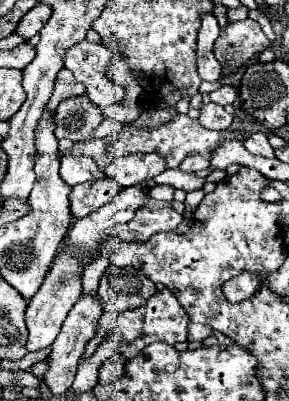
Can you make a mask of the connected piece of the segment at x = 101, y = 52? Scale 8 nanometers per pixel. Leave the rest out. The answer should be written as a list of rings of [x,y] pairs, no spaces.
[[[82,41],[68,49],[64,63],[76,77],[76,81],[84,83],[88,99],[96,103],[98,109],[106,109],[110,105],[124,103],[124,89],[112,83],[106,77],[106,67],[110,65],[112,53],[102,43]]]

